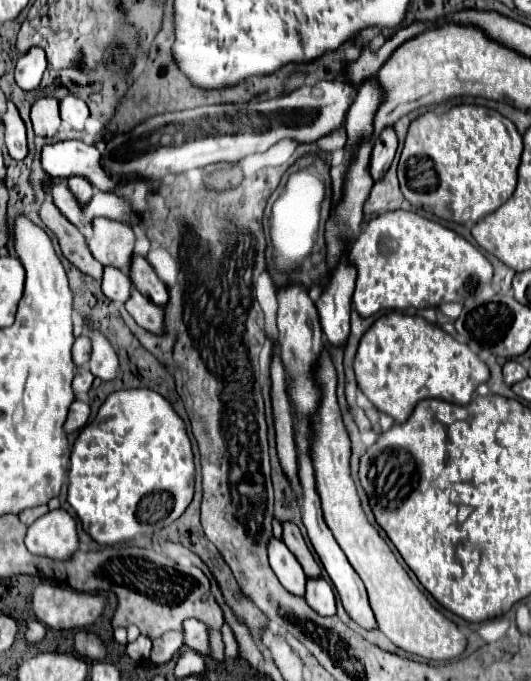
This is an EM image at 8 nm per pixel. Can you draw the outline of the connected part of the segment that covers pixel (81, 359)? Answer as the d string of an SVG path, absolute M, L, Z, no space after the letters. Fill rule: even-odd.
M80 336L76 338L74 346L72 346L72 360L74 360L74 366L84 366L88 360L90 360L90 342L88 338Z

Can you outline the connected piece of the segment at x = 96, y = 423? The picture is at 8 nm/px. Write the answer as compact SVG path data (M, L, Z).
M150 388L116 390L74 442L68 502L94 542L114 546L178 520L194 498L194 476L192 444L172 404Z

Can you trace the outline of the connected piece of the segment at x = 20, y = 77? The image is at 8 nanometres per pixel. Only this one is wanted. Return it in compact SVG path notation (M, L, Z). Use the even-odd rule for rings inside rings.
M38 46L30 48L24 56L18 58L16 64L16 84L22 90L34 90L40 80L44 70L48 68L48 60L46 60L46 52Z

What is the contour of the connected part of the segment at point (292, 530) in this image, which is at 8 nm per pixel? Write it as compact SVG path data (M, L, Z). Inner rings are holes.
M282 522L282 538L284 538L284 544L290 548L290 552L296 556L296 560L300 562L300 566L304 568L306 576L312 576L312 578L320 576L320 568L314 562L314 556L310 554L298 526L292 522Z

